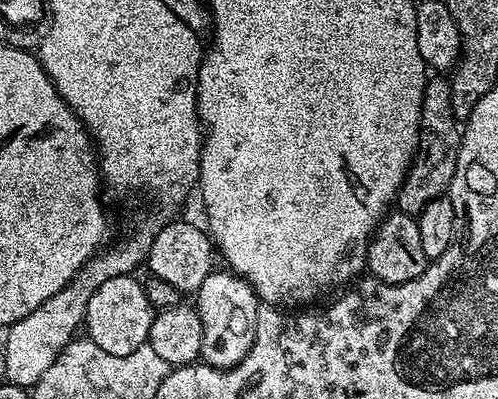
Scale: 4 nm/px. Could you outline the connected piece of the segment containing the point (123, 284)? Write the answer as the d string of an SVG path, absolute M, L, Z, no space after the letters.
M135 275L106 278L102 286L92 291L90 306L84 315L83 327L88 328L87 339L109 350L133 352L148 343L154 309L144 293L144 285Z

